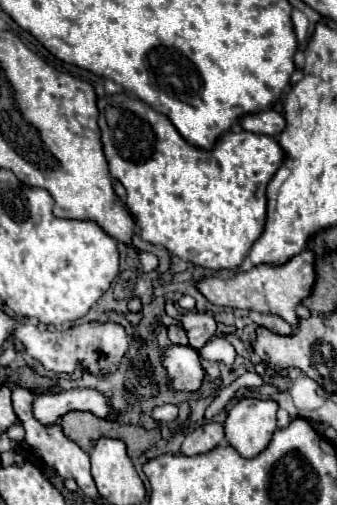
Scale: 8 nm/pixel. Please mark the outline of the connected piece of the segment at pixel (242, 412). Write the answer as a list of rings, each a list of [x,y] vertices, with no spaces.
[[[242,398],[228,412],[224,422],[226,440],[244,458],[254,458],[266,448],[270,436],[278,428],[276,424],[278,404],[274,400]]]

